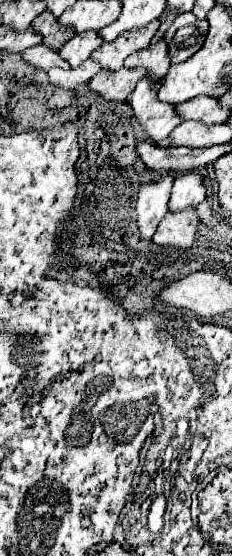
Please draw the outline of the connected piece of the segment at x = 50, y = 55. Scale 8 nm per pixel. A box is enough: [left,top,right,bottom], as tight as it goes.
[23,45,69,71]

